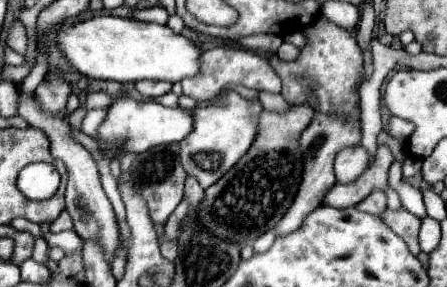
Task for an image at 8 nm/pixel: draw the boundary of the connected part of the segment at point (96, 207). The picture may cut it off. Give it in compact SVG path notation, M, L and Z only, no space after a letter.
M21 95L19 97L19 115L33 127L41 129L49 141L51 141L51 147L53 147L53 157L57 159L63 159L65 167L67 167L67 173L69 173L69 179L67 179L67 193L65 193L65 201L67 201L67 211L75 223L75 233L87 241L87 239L95 239L103 253L105 253L105 259L107 263L111 265L113 259L115 259L115 253L117 249L121 247L121 237L119 237L119 227L117 227L117 217L115 217L115 211L111 207L111 201L107 199L103 187L101 187L101 181L99 181L99 169L97 169L97 163L95 159L91 157L91 153L81 147L79 143L75 143L71 137L69 137L69 127L61 121L61 117L51 117L47 113L41 113L37 103L35 103L35 97L25 97Z

